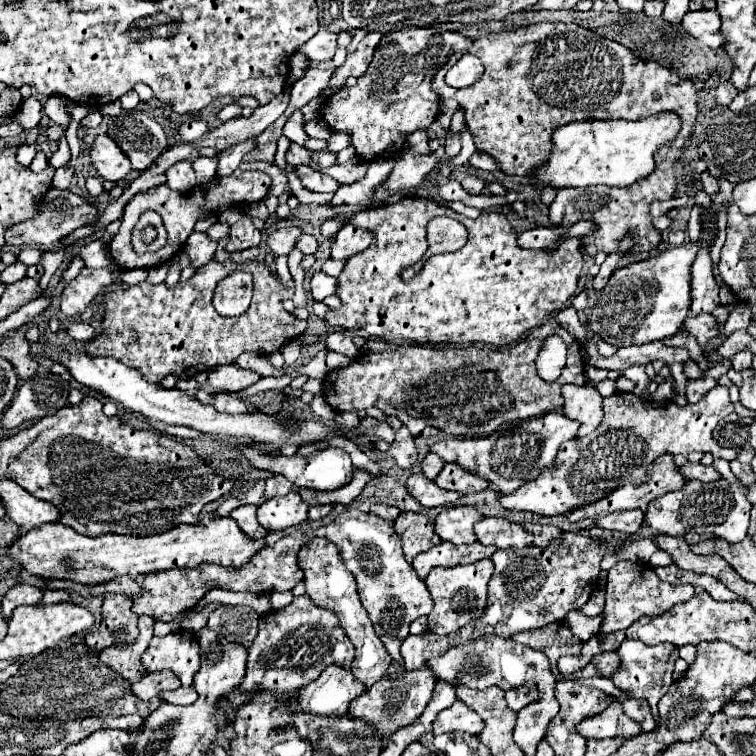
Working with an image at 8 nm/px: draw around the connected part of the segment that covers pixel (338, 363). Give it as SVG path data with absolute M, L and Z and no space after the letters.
M329 351L327 353L327 367L329 369L339 369L339 367L347 367L353 363L355 357L347 357L347 355L341 355L341 353L335 353L335 351Z

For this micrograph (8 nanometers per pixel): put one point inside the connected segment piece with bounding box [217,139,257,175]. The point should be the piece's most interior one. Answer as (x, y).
(229, 161)

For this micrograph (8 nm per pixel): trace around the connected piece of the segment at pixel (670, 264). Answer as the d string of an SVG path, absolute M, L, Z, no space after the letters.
M703 239L697 243L689 241L683 247L673 247L655 257L617 269L601 291L601 297L589 317L589 329L595 337L605 339L615 347L625 347L675 335L681 329L691 305L691 265L701 243Z

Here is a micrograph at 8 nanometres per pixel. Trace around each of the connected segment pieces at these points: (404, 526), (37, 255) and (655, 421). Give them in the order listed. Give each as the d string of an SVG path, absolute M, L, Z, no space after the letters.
M383 503L373 505L369 513L379 515L395 529L395 533L403 541L403 555L409 563L417 555L441 543L441 537L435 533L435 525L429 515L413 513L413 511L397 511L397 507L389 507Z
M24 249L20 252L17 259L27 266L31 266L39 263L43 253L44 252L39 249Z
M715 385L705 393L695 405L677 405L675 401L649 401L633 393L613 393L603 399L605 417L601 425L585 435L563 443L559 449L559 459L555 461L555 471L543 471L539 479L525 483L519 491L501 497L501 505L507 509L533 511L537 515L563 515L573 509L591 505L611 491L627 483L643 483L647 475L647 465L651 465L659 455L689 455L693 451L713 453L713 457L723 457L733 461L735 451L719 447L713 439L715 425L733 413L733 403L729 399L729 389Z

